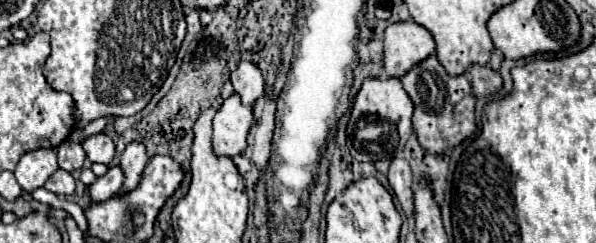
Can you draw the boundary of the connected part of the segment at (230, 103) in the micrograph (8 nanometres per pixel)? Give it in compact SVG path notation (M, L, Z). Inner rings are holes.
M234 93L224 99L222 107L214 117L214 153L218 157L234 157L246 149L246 137L254 123L252 109L244 107L240 97Z

